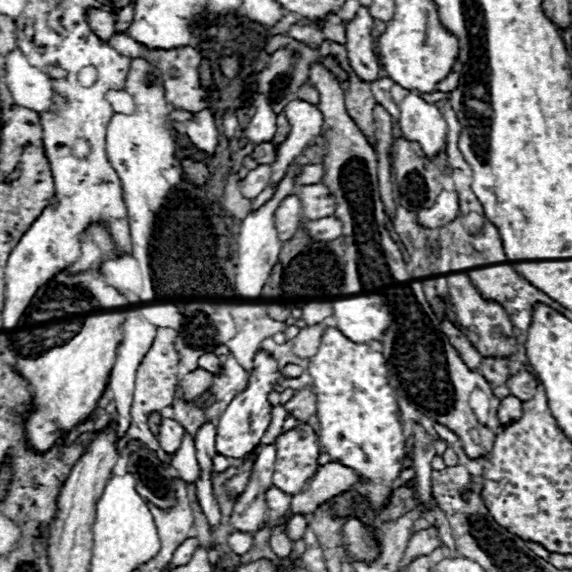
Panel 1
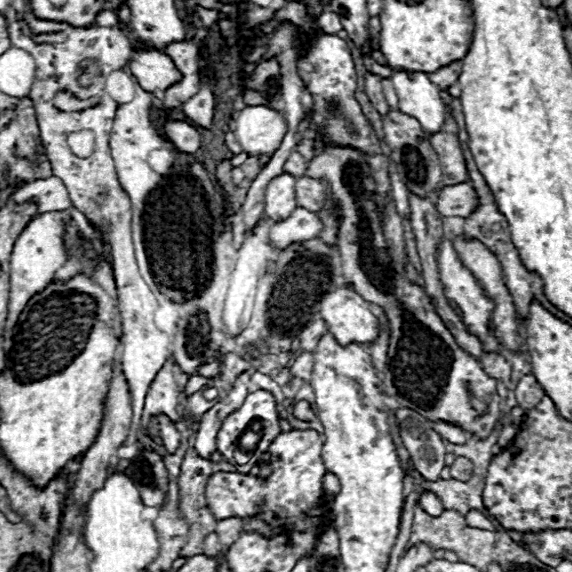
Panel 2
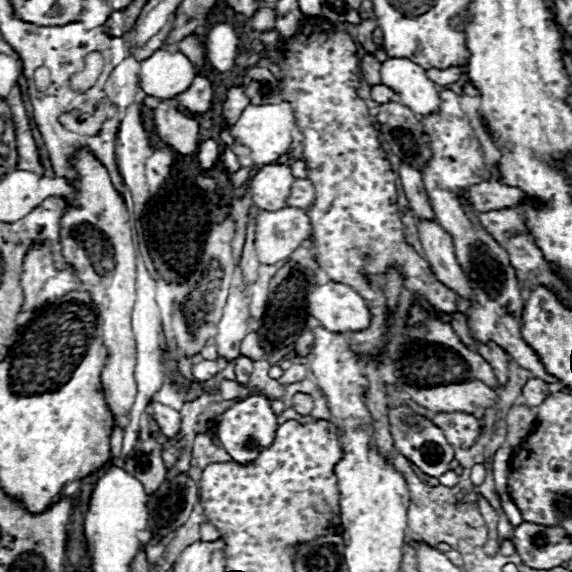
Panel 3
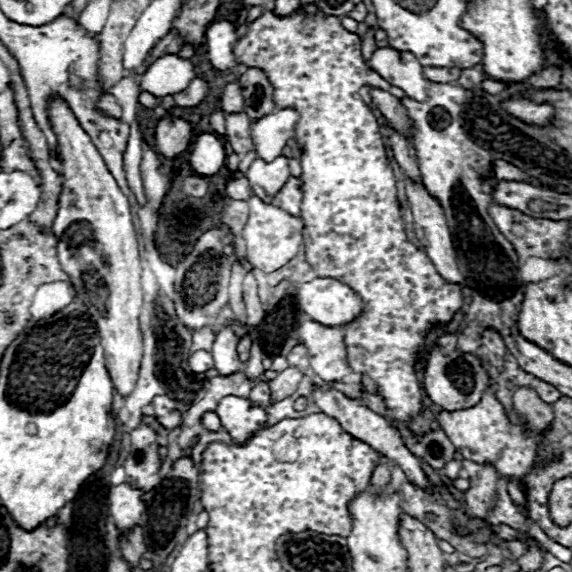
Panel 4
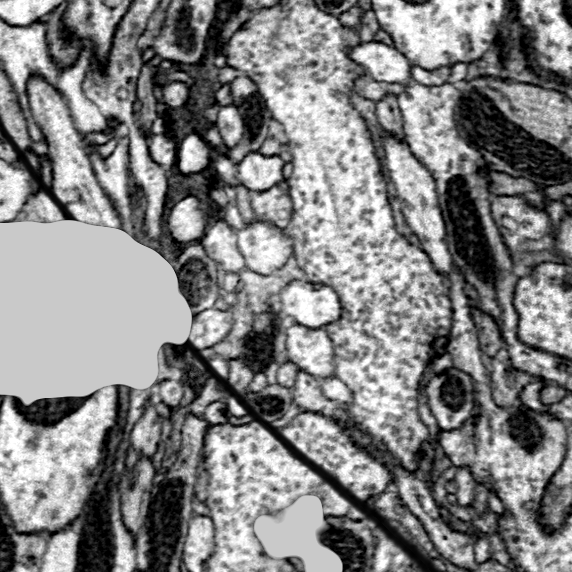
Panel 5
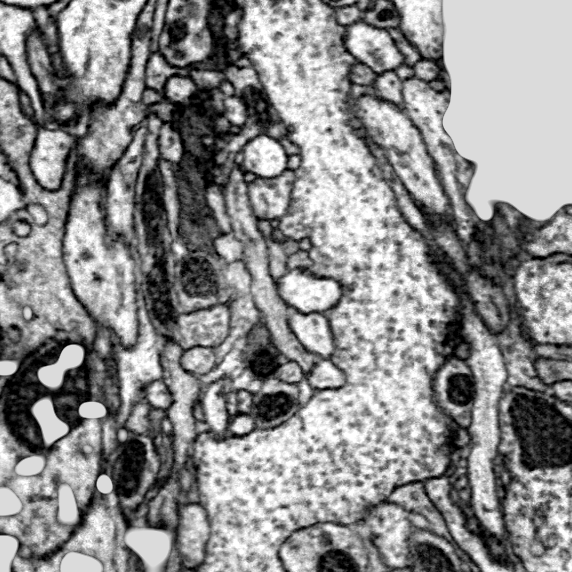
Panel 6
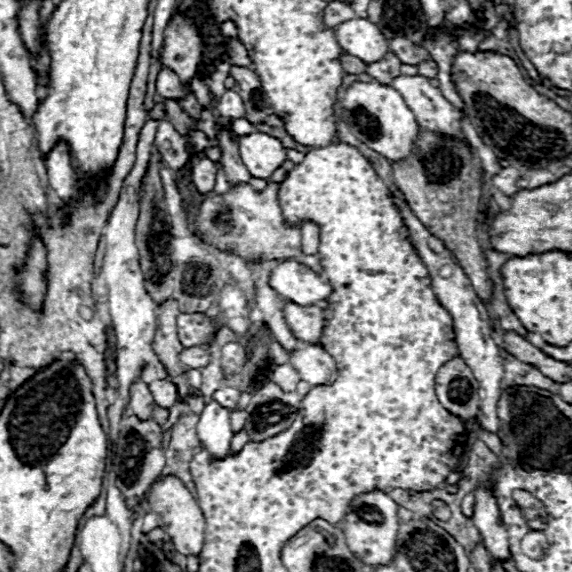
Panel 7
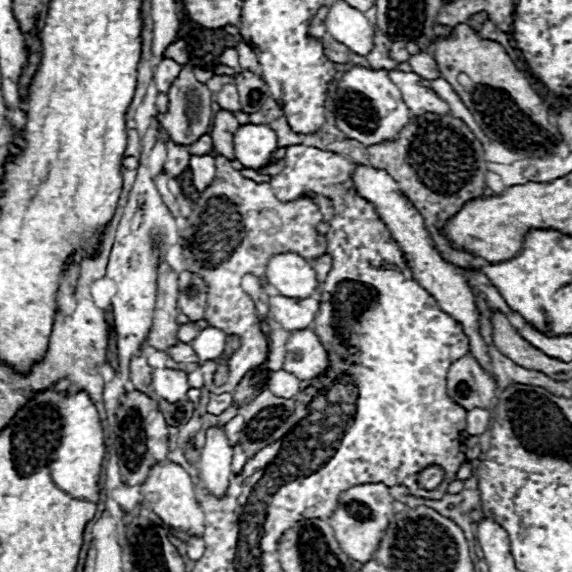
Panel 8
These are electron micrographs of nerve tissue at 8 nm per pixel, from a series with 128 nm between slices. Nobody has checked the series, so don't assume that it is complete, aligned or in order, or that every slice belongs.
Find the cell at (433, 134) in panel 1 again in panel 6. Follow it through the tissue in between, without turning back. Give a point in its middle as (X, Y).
(374, 47)

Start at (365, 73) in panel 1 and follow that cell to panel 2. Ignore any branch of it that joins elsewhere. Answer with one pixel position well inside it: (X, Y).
(351, 6)

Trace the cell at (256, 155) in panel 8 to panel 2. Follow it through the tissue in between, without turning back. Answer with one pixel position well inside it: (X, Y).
(280, 203)

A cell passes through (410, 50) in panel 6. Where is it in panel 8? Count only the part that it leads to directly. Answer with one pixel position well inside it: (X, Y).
(398, 51)

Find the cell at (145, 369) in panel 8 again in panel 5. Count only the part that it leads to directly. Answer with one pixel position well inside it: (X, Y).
(146, 436)

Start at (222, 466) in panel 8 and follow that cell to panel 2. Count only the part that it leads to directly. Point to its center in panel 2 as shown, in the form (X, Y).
(252, 260)

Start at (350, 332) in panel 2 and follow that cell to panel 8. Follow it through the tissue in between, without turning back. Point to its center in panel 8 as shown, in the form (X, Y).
(289, 273)

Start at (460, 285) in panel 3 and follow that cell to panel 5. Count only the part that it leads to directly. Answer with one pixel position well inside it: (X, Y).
(415, 188)

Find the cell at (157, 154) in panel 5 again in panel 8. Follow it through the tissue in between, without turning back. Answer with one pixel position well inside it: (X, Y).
(177, 160)

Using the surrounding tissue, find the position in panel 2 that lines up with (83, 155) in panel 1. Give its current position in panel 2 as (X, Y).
(82, 147)

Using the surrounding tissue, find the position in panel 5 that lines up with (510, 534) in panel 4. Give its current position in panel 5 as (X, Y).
(497, 546)

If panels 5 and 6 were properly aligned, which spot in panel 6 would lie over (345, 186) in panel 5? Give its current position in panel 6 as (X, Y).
(351, 181)

